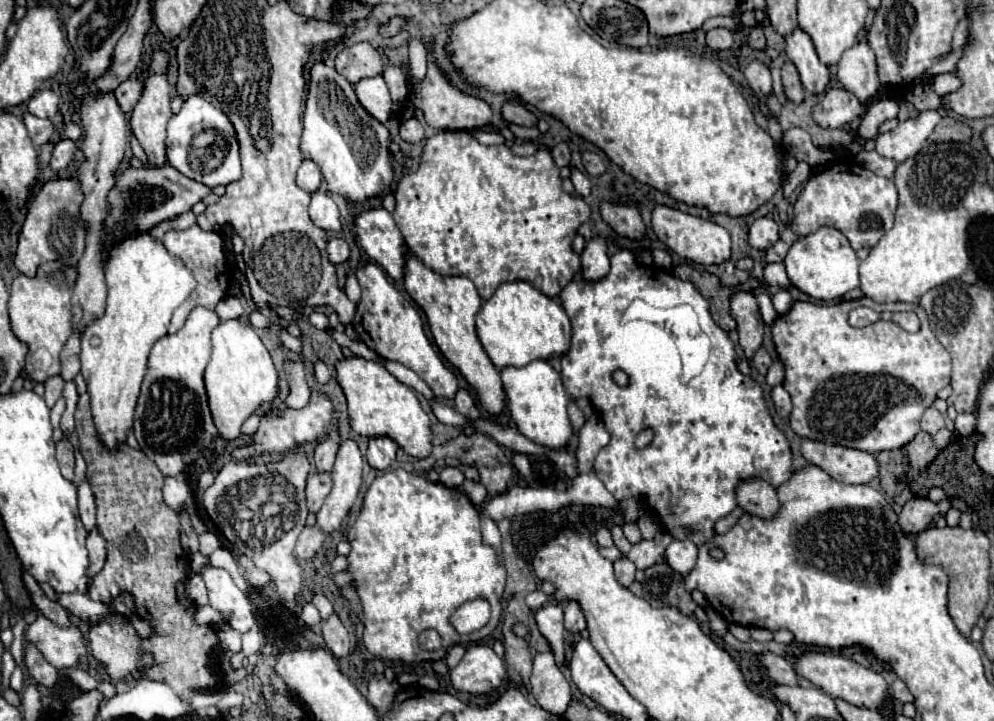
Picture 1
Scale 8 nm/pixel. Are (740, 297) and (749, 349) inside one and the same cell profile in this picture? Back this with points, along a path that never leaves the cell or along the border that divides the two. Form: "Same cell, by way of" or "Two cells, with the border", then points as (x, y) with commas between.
Same cell, by way of (745, 341)

